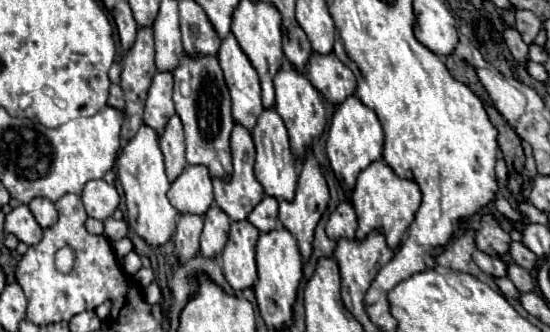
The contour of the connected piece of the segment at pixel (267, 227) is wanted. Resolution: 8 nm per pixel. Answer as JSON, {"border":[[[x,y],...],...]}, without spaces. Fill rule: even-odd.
{"border":[[[266,196],[248,216],[250,224],[254,224],[260,232],[272,232],[278,228],[278,200]]]}

